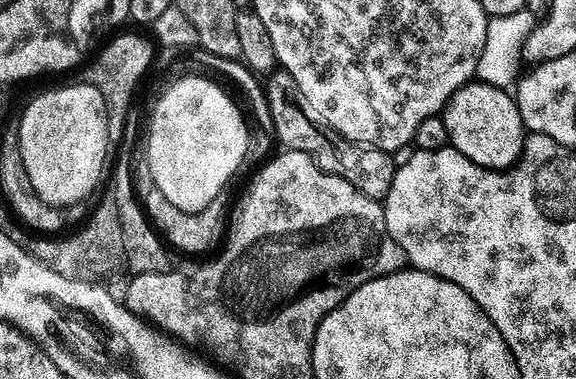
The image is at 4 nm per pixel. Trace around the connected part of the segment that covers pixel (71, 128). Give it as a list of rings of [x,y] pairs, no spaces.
[[[87,81],[56,87],[36,95],[24,107],[24,116],[18,122],[18,142],[26,177],[39,199],[52,209],[68,209],[71,203],[80,203],[96,186],[101,186],[106,175],[104,162],[108,159],[108,106],[102,93]]]

